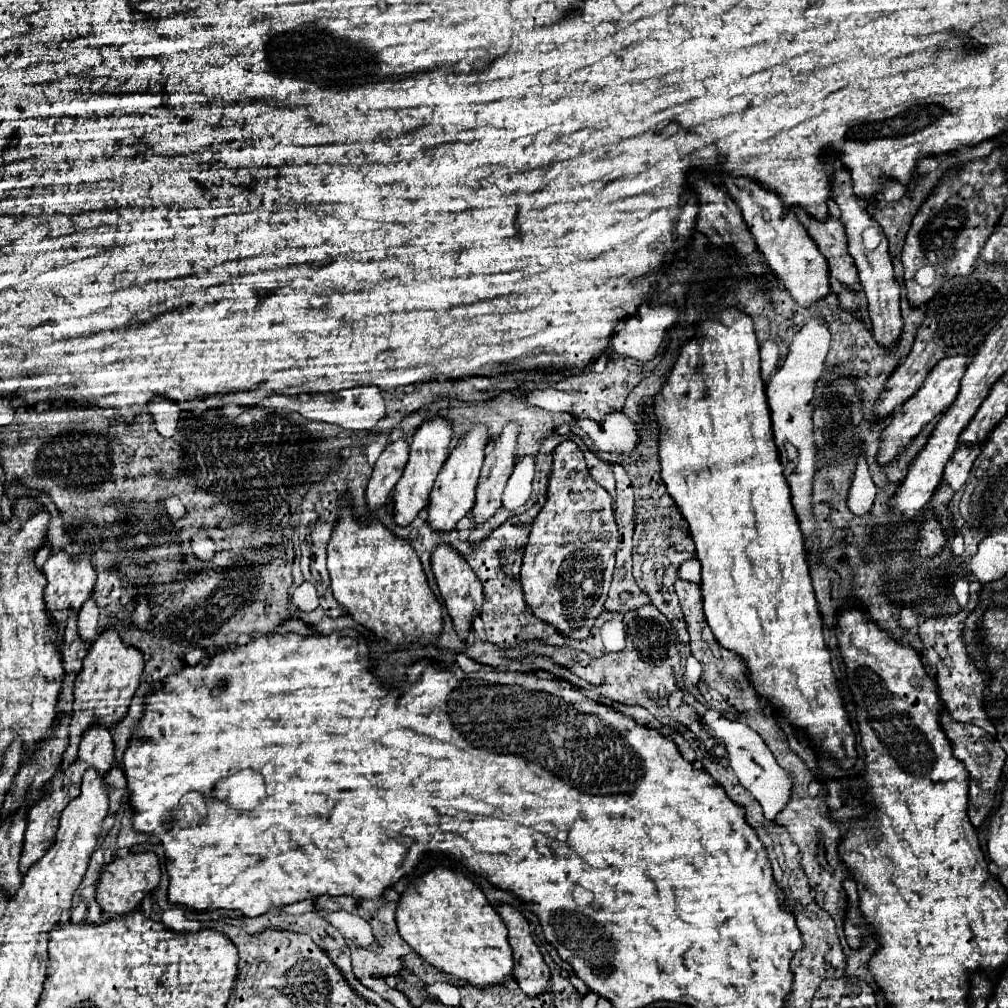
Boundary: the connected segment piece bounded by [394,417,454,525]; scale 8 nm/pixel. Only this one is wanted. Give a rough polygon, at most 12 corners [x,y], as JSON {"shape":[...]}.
{"shape":[[428,417],[394,487],[394,521],[428,505],[450,453],[452,421]]}

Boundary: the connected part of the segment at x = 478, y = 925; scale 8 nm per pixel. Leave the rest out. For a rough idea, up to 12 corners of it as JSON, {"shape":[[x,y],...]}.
{"shape":[[448,867],[408,887],[400,937],[484,991],[510,987],[508,929]]}

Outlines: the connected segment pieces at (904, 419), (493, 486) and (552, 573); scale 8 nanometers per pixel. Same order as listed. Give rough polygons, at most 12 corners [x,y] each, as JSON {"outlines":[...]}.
{"outlines":[[[974,351],[944,357],[882,431],[892,461],[954,403]],[[518,423],[490,443],[476,489],[474,521],[502,505],[514,469]],[[580,447],[554,449],[520,569],[532,613],[588,637],[618,529]]]}

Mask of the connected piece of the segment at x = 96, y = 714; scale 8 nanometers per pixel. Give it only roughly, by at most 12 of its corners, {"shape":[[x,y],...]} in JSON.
{"shape":[[108,627],[74,683],[64,765],[82,729],[114,725],[138,689],[142,651]]}

